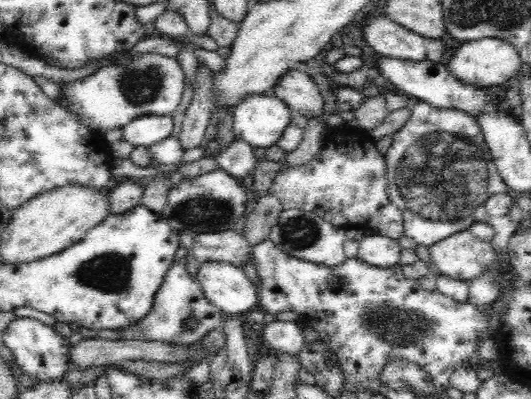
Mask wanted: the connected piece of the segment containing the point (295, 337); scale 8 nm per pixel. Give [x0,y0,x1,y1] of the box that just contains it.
[264,319,303,356]

